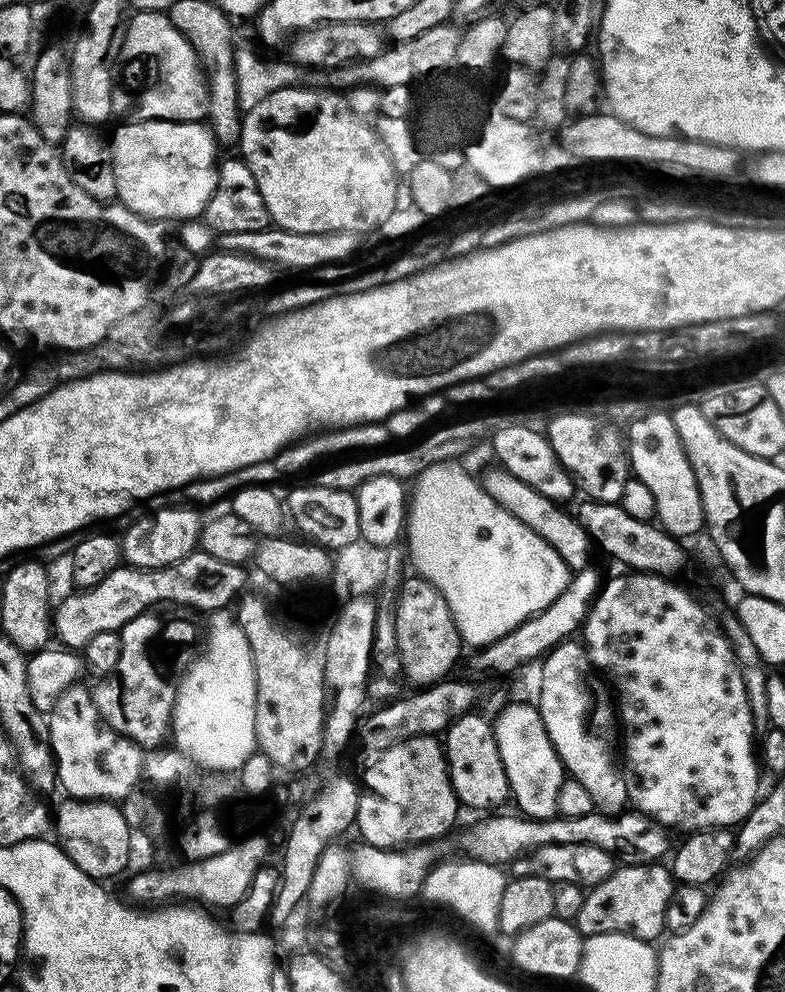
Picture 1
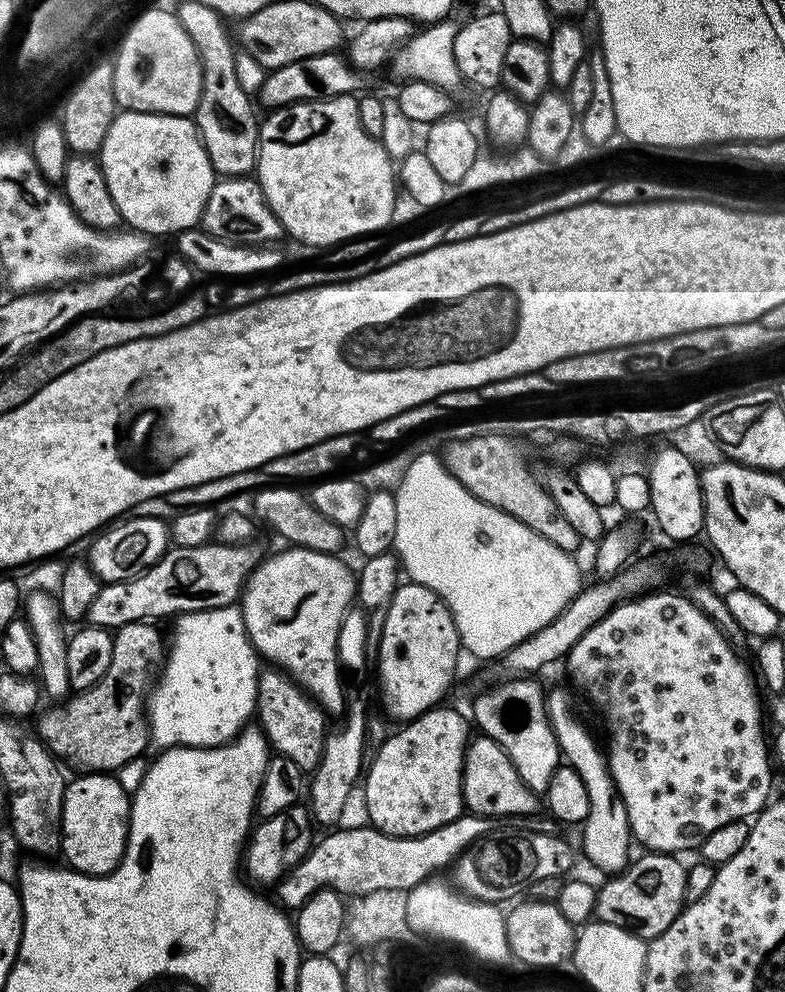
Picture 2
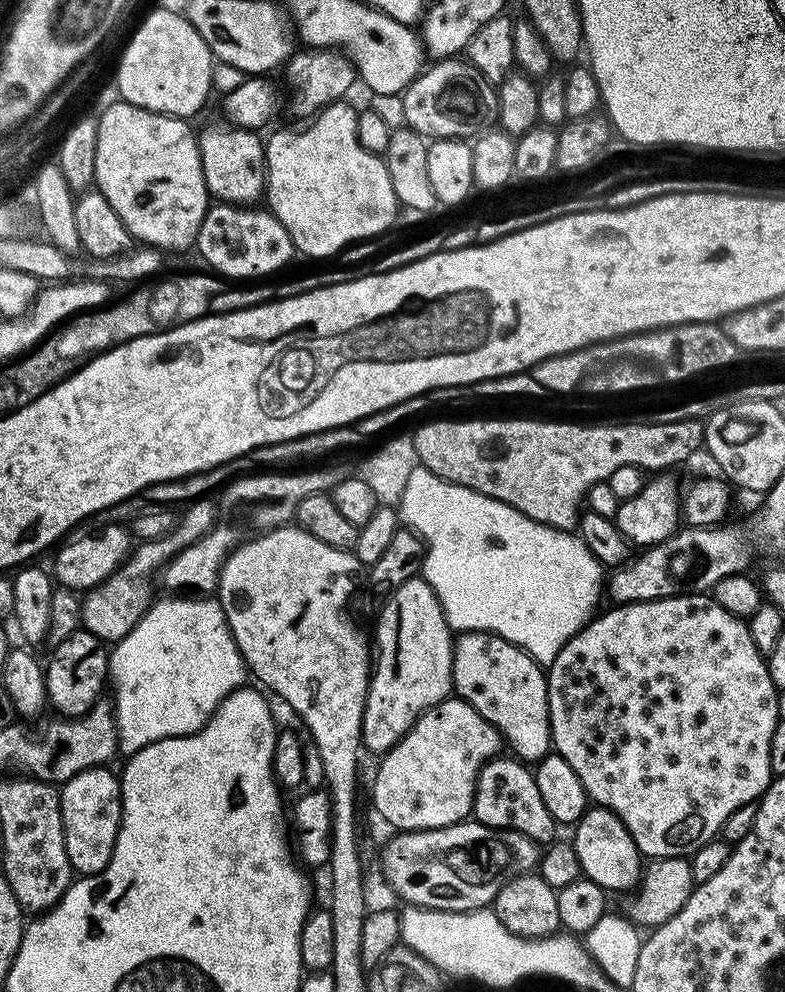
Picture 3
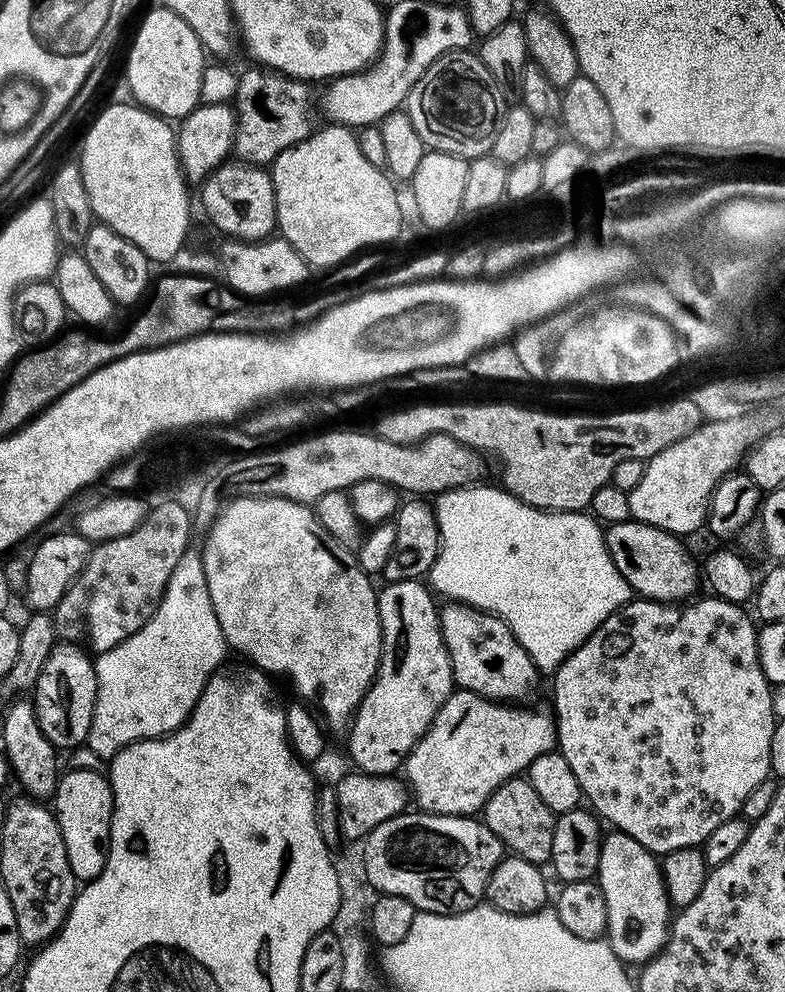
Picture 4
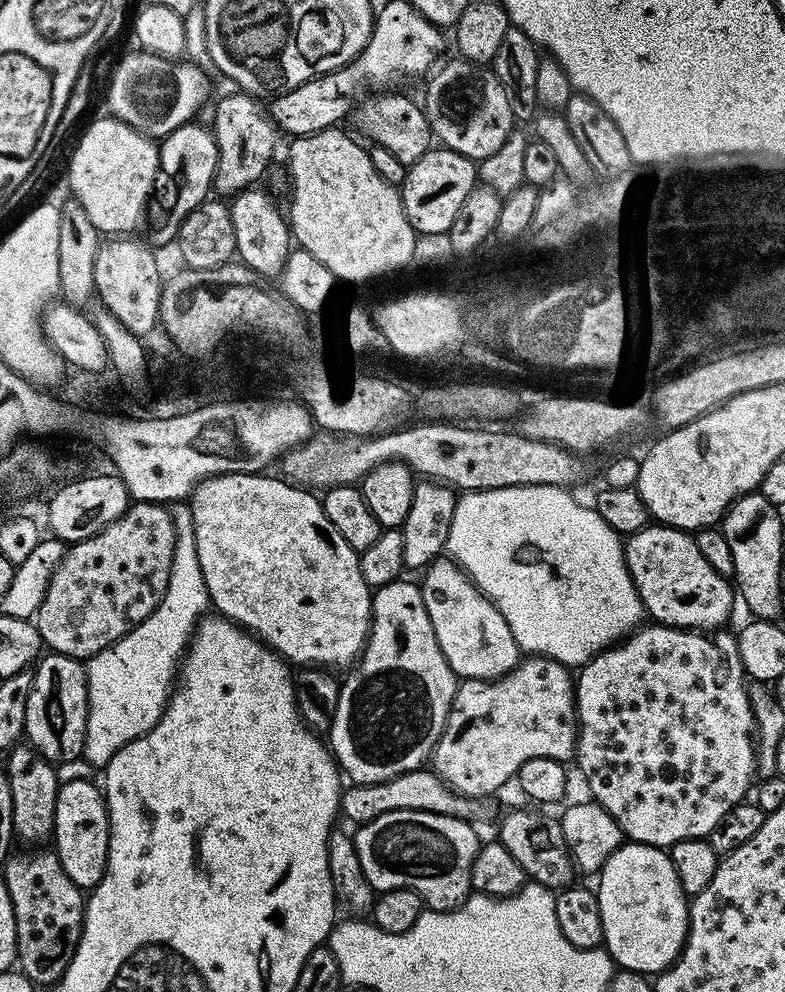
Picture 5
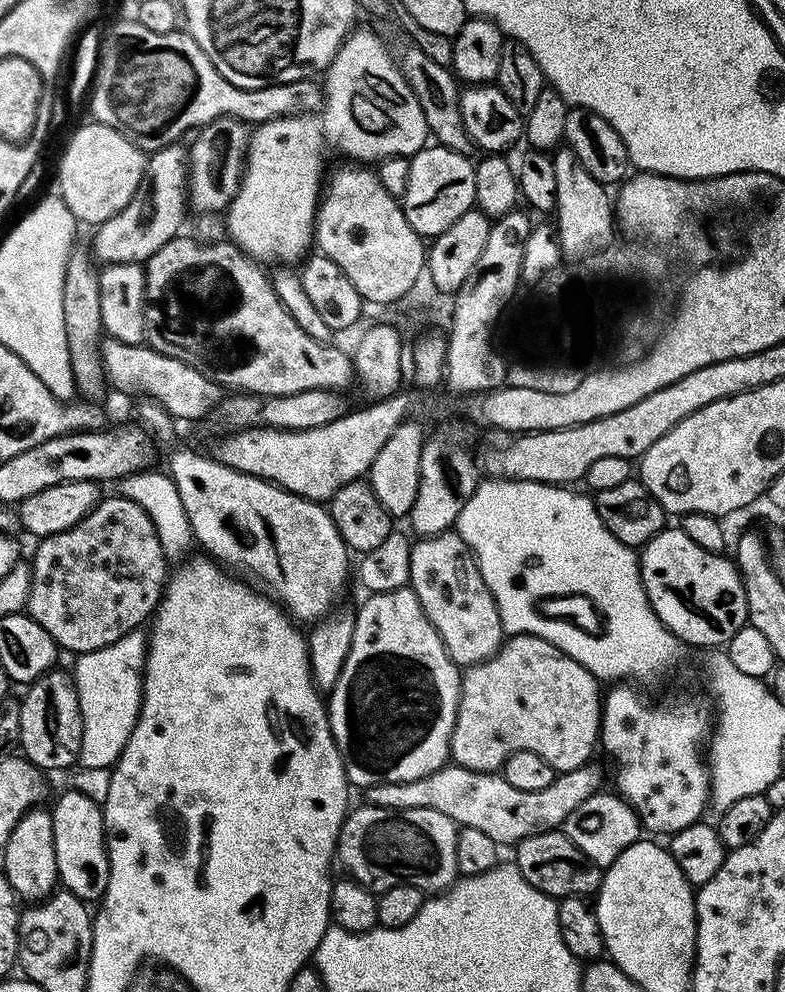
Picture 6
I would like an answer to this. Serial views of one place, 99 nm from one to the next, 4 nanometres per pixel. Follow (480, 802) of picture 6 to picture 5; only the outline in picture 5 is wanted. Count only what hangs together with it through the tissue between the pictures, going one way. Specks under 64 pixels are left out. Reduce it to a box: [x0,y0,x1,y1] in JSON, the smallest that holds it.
[341,767,473,826]

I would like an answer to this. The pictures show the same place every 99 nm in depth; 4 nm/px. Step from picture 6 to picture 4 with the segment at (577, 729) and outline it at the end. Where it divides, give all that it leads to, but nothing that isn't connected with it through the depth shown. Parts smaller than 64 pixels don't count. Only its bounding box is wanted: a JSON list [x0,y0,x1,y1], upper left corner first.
[402,690,556,816]

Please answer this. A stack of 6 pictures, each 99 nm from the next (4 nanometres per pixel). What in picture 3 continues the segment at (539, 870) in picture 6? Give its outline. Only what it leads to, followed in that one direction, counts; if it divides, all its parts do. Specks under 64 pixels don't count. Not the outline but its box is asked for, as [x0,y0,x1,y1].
[472,754,558,846]

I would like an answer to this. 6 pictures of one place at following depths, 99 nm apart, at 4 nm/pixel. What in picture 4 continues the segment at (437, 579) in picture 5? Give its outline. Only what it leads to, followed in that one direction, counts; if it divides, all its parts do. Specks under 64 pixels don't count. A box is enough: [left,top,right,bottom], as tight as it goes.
[439,602,538,702]

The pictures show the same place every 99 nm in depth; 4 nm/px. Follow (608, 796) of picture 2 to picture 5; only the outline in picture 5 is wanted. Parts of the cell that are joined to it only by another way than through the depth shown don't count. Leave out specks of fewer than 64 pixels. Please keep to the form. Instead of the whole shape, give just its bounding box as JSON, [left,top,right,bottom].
[598,843,690,974]

